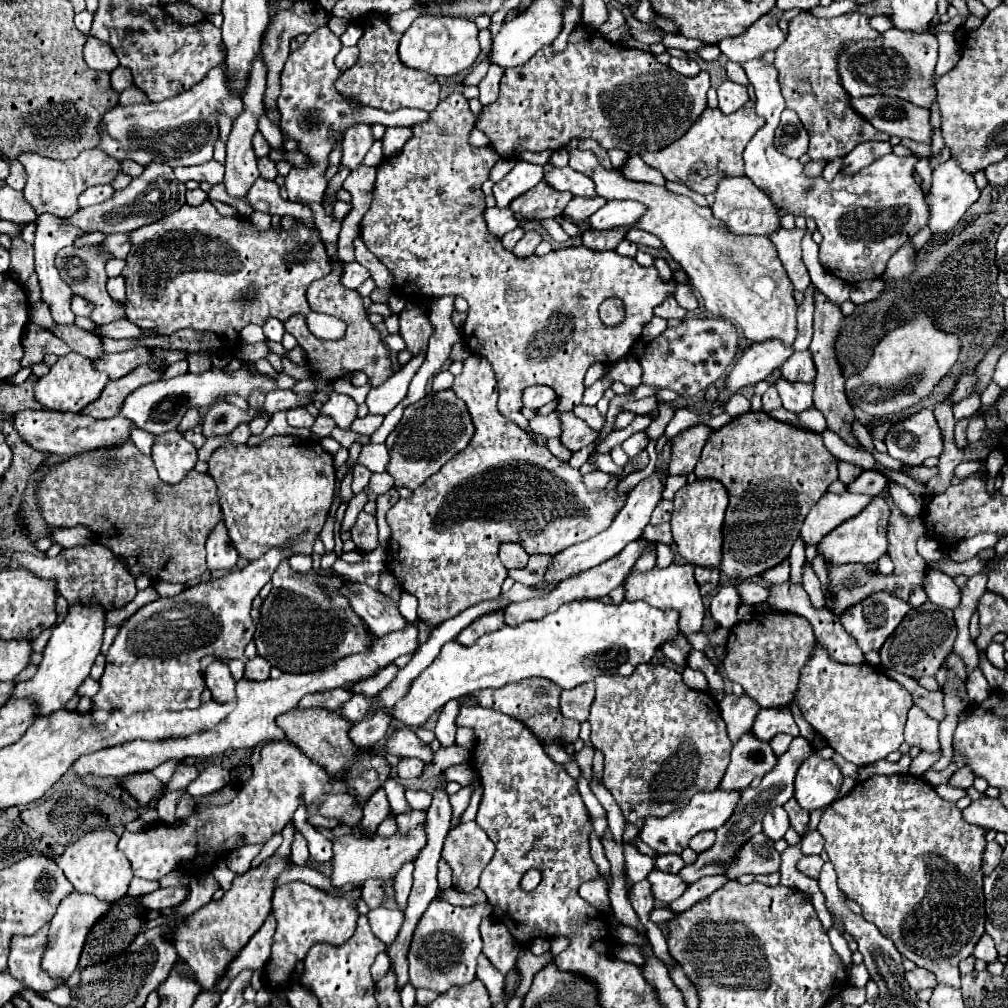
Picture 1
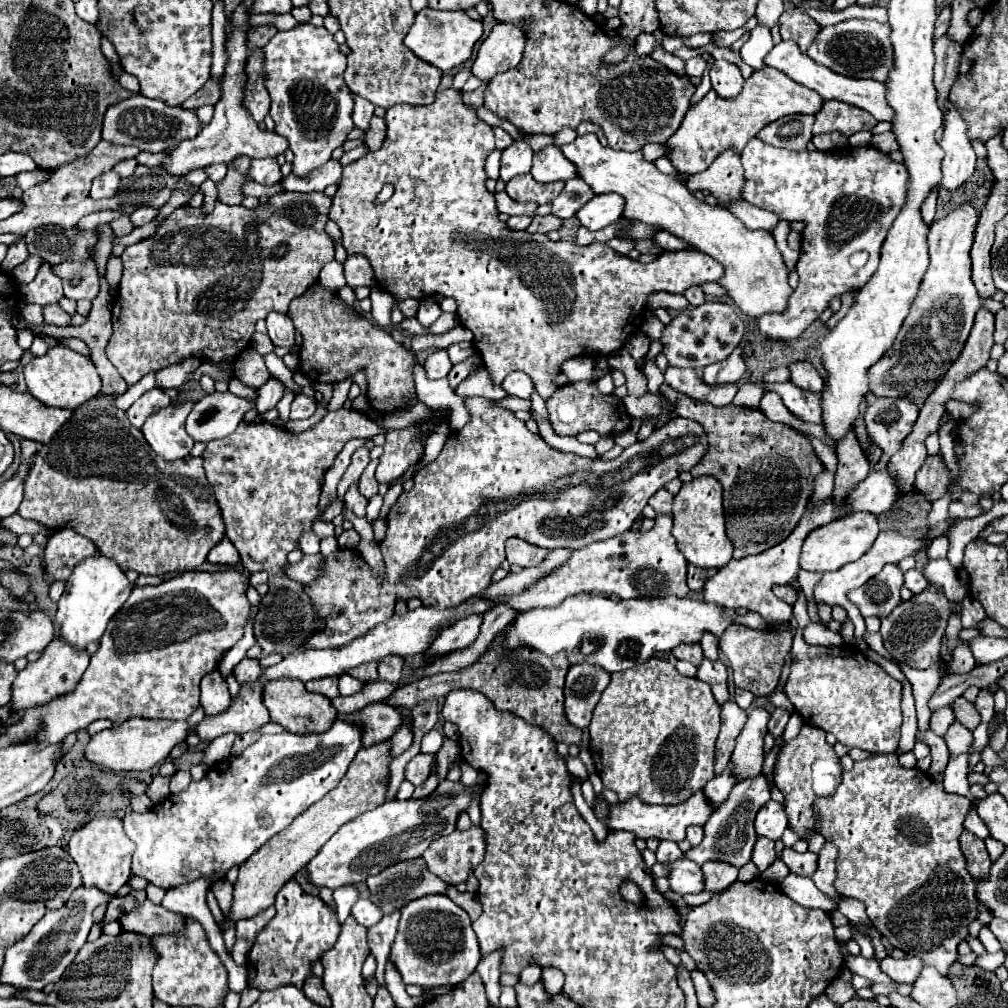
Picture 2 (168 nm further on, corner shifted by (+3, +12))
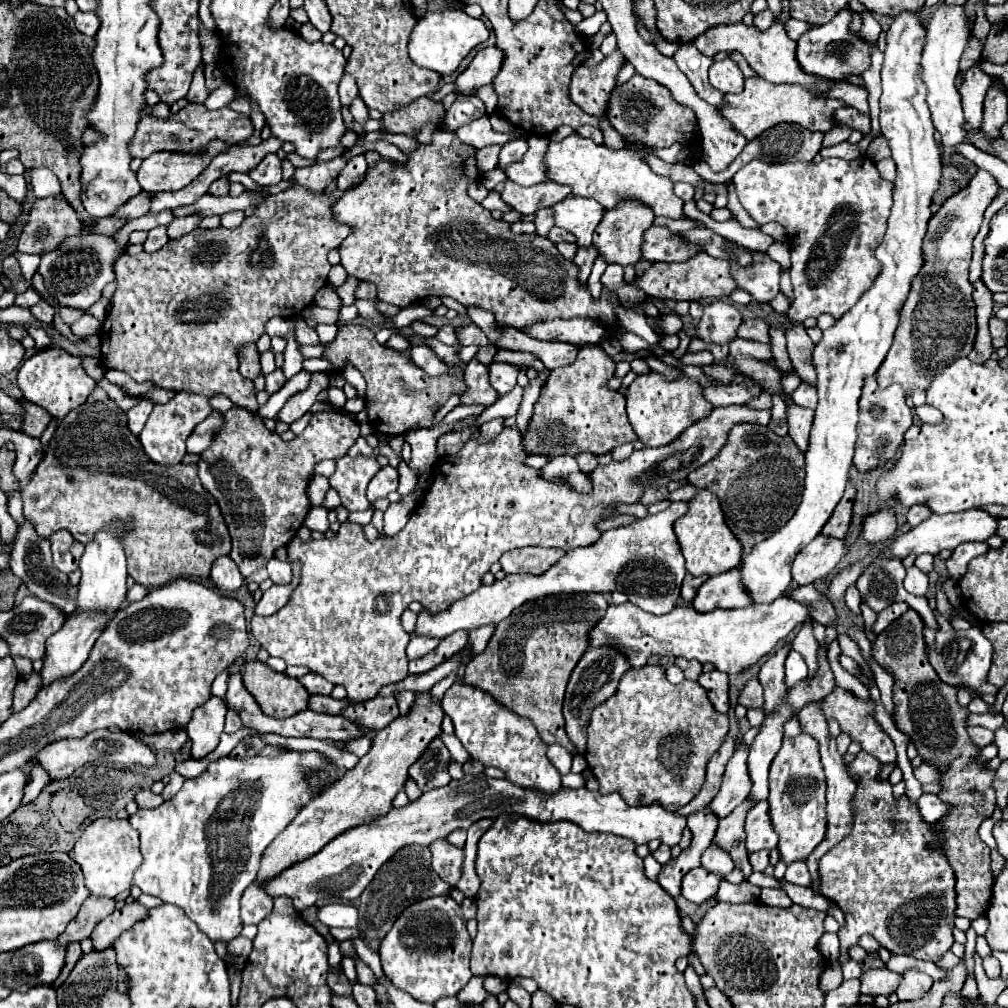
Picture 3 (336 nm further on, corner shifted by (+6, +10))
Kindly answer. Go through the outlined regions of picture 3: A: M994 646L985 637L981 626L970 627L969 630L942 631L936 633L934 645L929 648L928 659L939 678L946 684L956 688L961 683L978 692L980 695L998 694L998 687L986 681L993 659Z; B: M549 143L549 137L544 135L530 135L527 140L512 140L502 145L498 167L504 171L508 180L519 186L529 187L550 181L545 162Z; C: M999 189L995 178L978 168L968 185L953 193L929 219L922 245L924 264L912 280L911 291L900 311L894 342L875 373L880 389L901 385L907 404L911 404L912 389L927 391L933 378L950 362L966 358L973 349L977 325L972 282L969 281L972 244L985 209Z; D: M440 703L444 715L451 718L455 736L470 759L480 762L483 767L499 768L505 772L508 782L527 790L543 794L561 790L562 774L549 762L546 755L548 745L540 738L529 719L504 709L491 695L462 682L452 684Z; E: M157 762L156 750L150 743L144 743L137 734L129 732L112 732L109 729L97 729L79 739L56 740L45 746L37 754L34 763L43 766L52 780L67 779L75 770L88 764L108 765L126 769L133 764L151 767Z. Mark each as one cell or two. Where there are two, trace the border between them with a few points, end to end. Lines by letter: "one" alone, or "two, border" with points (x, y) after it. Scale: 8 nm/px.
A: one
B: two, border (527, 140), (526, 152), (518, 161), (504, 171)
C: one
D: one
E: one

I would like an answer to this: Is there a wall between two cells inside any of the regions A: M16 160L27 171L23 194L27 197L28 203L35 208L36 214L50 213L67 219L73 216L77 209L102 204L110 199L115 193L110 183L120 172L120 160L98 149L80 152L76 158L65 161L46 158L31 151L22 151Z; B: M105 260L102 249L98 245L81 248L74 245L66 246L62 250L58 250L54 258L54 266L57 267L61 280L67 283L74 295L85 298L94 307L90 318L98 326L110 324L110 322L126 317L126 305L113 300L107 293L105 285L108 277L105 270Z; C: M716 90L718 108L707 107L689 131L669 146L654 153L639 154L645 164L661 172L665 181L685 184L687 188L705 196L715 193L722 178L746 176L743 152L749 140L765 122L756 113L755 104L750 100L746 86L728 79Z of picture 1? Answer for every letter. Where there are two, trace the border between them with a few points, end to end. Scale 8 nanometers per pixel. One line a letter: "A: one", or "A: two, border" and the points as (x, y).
A: two, border (109, 184), (96, 184), (87, 187), (77, 197), (78, 208)
B: one
C: two, border (749, 100), (738, 109), (727, 114), (723, 113), (718, 106)

